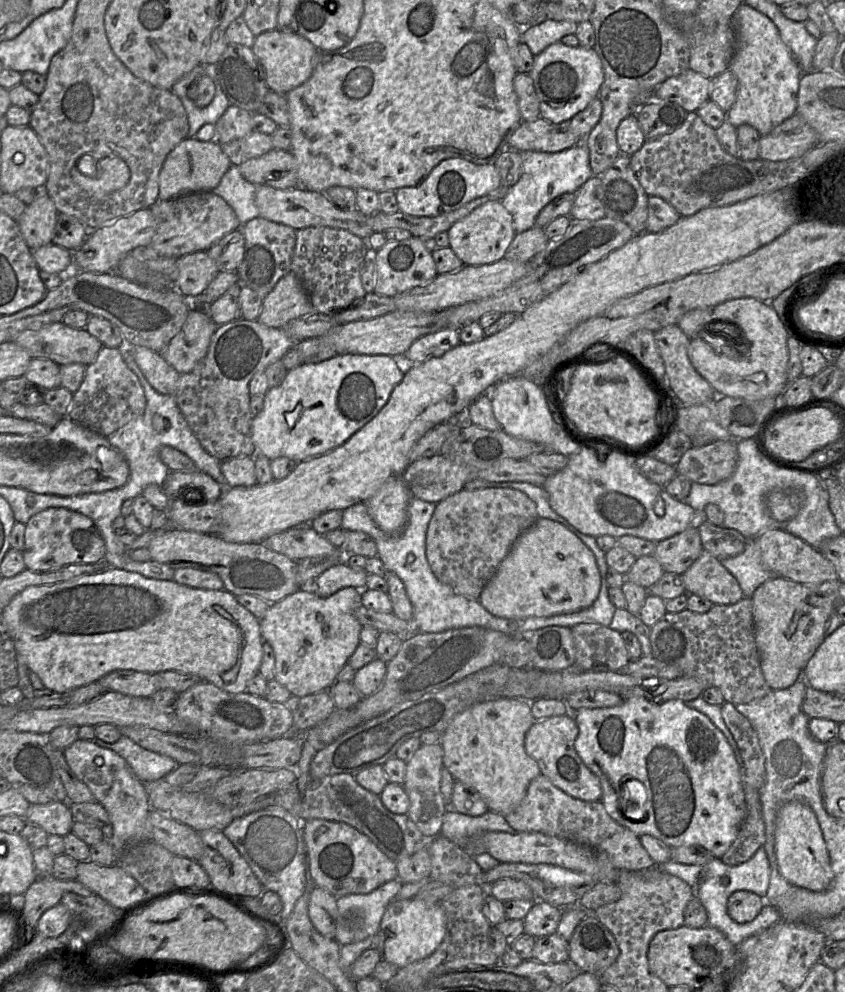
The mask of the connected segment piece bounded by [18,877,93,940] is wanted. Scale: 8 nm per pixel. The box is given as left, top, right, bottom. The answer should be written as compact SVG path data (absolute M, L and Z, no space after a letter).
M53 877L38 878L25 892L24 908L20 909L20 933L30 939L30 933L36 927L42 914L60 903L65 893L74 893L88 897L93 893L76 880L57 880Z

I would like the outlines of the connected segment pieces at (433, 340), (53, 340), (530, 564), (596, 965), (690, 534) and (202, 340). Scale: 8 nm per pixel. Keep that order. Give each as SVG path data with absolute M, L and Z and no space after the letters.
M442 328L418 338L403 356L414 365L421 364L442 356L459 343L461 342L458 329Z
M62 321L20 333L14 342L32 358L49 359L56 364L91 364L103 344L86 329L76 329Z
M539 517L514 542L479 601L491 614L514 620L549 617L590 607L601 589L594 553L563 524Z
M594 913L579 922L568 944L569 962L581 972L600 975L619 956L613 935Z
M696 525L656 543L652 555L666 573L682 575L700 556L703 546Z
M189 310L181 330L160 354L179 374L189 373L206 355L216 327L206 311Z

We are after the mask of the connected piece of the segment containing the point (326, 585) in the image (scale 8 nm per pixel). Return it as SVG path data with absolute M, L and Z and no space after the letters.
M340 562L322 572L310 587L320 597L328 597L346 587L365 589L367 576L365 569Z

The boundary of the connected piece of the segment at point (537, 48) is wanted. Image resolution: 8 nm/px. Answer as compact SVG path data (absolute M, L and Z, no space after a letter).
M546 19L542 23L521 29L521 41L536 56L549 45L559 42L562 37L576 33L577 23Z

